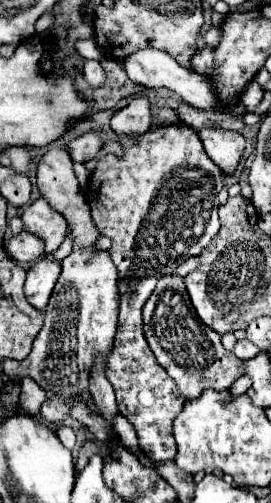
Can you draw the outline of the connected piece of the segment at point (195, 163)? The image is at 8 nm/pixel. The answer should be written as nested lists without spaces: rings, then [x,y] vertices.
[[[187,125],[155,127],[145,135],[141,135],[141,139],[137,141],[121,137],[121,147],[125,151],[125,157],[123,159],[117,159],[115,155],[103,157],[97,163],[97,169],[91,177],[93,185],[89,187],[89,189],[97,187],[97,197],[99,197],[99,211],[91,211],[93,221],[99,233],[113,241],[113,251],[109,249],[109,253],[119,269],[121,307],[119,307],[119,325],[117,325],[115,341],[107,359],[107,379],[115,389],[119,413],[125,415],[137,431],[141,449],[153,461],[167,461],[173,459],[177,453],[177,443],[173,437],[173,419],[181,413],[185,405],[185,397],[177,391],[177,385],[173,383],[173,379],[169,379],[167,371],[157,363],[153,351],[149,349],[143,335],[141,309],[157,283],[157,279],[149,279],[149,277],[163,277],[175,271],[183,261],[187,261],[193,255],[199,255],[217,235],[219,231],[217,195],[223,189],[223,173],[205,153],[197,131]]]

